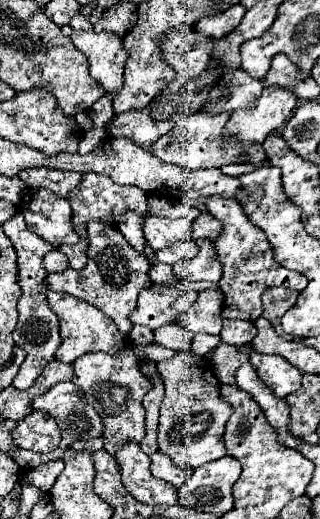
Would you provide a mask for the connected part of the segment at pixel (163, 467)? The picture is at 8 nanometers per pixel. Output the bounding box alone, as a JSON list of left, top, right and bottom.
[149,452,187,488]

